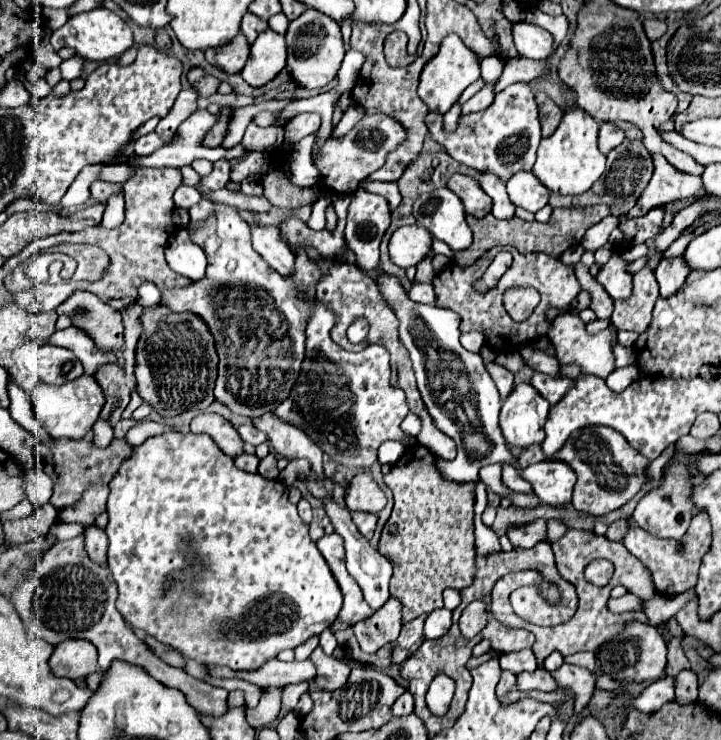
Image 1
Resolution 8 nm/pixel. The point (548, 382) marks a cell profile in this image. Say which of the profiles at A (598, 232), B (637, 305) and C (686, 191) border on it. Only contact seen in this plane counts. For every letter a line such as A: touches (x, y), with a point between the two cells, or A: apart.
A: apart
B: apart
C: apart

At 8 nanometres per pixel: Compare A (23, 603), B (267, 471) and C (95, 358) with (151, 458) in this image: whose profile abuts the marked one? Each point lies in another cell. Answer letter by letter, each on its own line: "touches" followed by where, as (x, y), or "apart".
A: touches (115, 602)
B: touches (264, 476)
C: apart

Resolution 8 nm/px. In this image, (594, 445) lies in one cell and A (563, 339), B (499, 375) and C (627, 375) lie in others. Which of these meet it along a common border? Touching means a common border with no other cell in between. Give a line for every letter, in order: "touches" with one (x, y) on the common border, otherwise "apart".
A: apart
B: apart
C: apart

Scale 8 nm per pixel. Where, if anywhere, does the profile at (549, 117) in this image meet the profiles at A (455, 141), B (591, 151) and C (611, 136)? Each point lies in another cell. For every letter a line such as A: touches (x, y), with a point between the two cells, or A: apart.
A: touches (539, 119)
B: touches (557, 126)
C: apart

